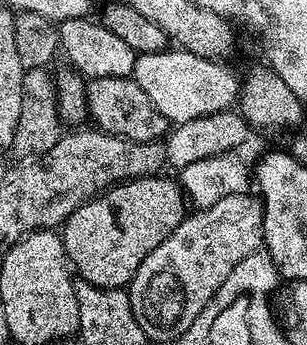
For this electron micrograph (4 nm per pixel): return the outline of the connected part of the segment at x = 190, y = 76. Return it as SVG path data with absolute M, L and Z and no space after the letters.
M168 49L138 56L133 78L138 87L145 89L145 97L161 109L168 124L178 125L228 110L238 100L240 76L235 76L224 65L224 62L206 59L182 49Z

